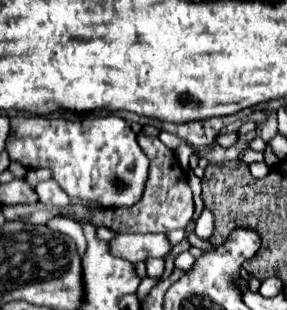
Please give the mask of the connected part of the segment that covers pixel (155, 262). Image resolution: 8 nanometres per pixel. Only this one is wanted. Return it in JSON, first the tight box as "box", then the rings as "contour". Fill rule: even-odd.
{"box":[146,258,164,278],"contour":[[[148,258],[146,260],[146,276],[148,278],[160,278],[164,272],[164,260],[162,258]]]}

